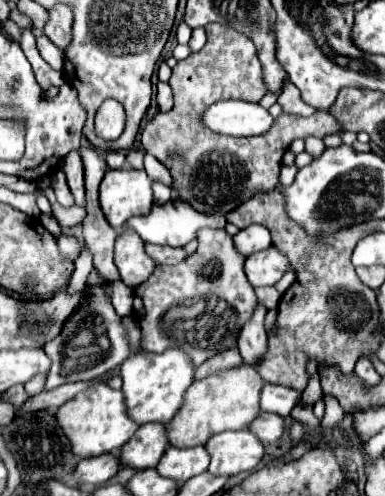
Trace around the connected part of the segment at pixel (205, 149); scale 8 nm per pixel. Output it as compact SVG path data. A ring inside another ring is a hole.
M207 24L205 30L207 30L207 44L197 54L191 54L187 60L177 62L177 66L173 68L173 74L169 78L169 86L173 88L173 96L175 96L173 110L165 112L165 114L163 112L157 114L143 128L141 142L143 142L143 148L147 154L155 156L159 162L163 162L169 168L171 178L173 178L171 188L175 190L179 200L191 204L197 212L227 214L233 208L237 208L239 204L243 204L245 200L249 200L249 196L253 196L255 192L267 192L269 188L277 186L281 158L295 138L307 138L307 136L325 138L329 134L341 134L343 126L329 112L319 110L311 118L281 116L269 128L269 132L265 132L261 136L249 136L249 138L217 136L213 132L207 132L207 128L201 128L199 116L209 104L213 104L217 100L225 100L225 98L243 98L243 100L259 102L259 98L263 98L267 94L261 64L257 60L257 50L253 48L253 42L247 36L241 36L237 30L229 28L227 24Z

